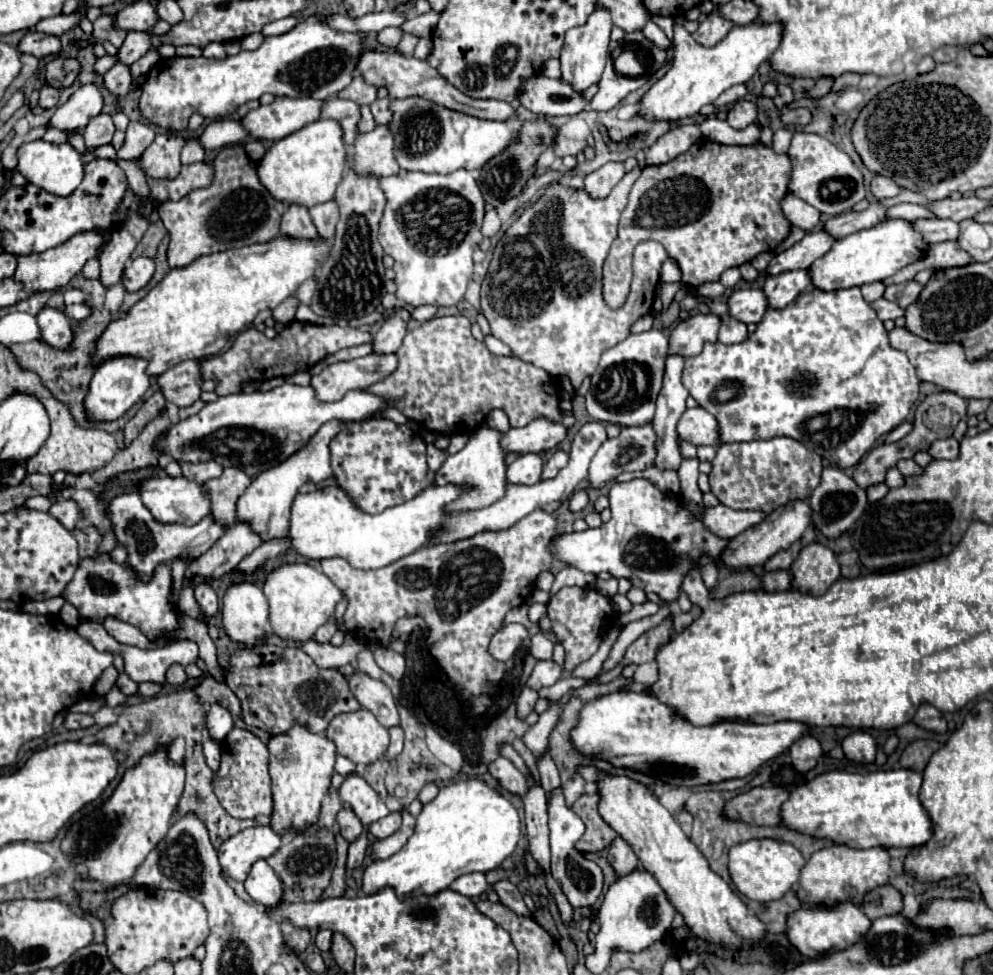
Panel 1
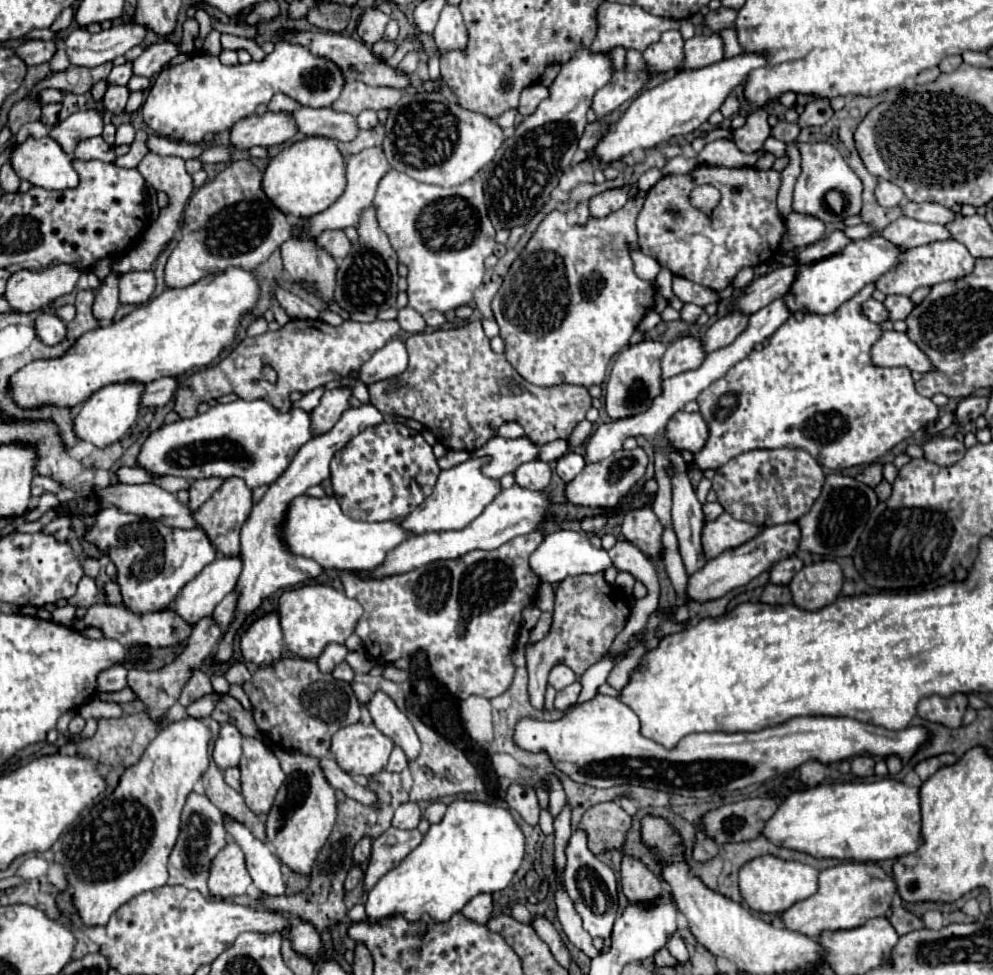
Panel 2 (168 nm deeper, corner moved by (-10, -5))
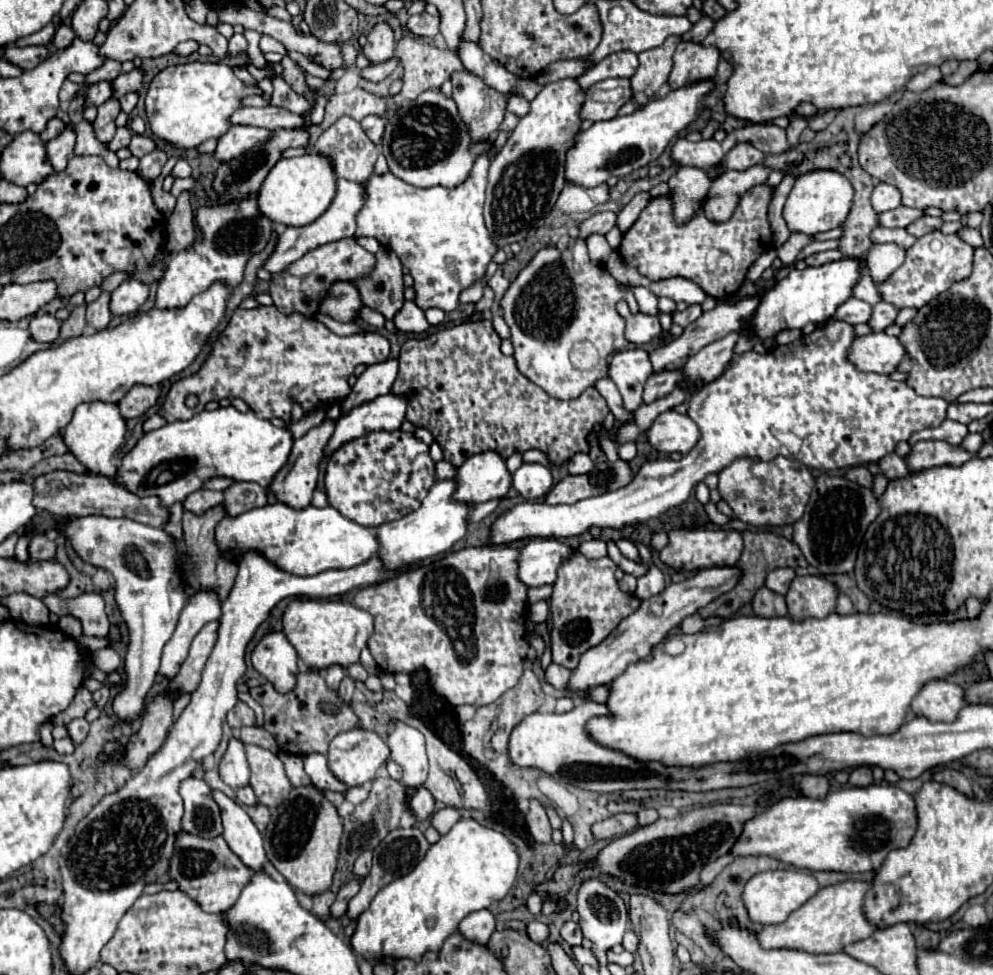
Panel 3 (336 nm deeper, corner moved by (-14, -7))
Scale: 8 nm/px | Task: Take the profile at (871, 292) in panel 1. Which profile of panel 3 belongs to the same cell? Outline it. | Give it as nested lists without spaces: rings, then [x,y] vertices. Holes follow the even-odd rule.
[[[866,271],[866,277],[862,277],[862,281],[858,281],[858,285],[854,287],[854,297],[870,303],[870,305],[876,305],[878,301],[882,301],[882,295],[878,291],[878,287],[870,281],[870,273]]]

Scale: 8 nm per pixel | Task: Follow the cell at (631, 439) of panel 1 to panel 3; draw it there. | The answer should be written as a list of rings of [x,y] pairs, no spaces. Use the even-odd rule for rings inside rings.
[[[624,459],[600,461],[590,473],[568,475],[546,495],[548,505],[558,503],[576,503],[588,497],[598,497],[616,489],[626,487],[634,479],[632,467]]]

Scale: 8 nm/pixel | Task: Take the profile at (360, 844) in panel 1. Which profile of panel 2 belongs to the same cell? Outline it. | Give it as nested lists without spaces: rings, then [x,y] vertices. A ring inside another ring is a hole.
[[[352,867],[350,869],[350,873],[346,875],[346,883],[344,883],[344,889],[346,891],[352,891],[360,881],[362,881],[362,877],[364,877],[364,873],[362,873],[362,867]]]

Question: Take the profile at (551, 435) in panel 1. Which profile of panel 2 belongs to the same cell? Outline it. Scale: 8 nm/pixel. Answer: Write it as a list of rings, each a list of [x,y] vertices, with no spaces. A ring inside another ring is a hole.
[[[492,437],[484,447],[476,449],[472,457],[490,457],[490,463],[482,467],[482,473],[490,479],[500,479],[506,473],[512,473],[518,465],[532,461],[538,457],[538,447],[526,437],[520,439],[504,439]]]

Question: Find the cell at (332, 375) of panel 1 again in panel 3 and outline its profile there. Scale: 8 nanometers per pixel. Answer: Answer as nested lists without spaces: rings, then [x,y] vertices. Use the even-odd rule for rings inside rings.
[[[324,419],[318,427],[312,427],[304,437],[294,441],[286,469],[282,469],[282,473],[278,473],[278,477],[274,477],[274,481],[270,485],[270,489],[276,493],[278,501],[286,501],[286,505],[294,505],[296,509],[310,505],[312,491],[316,489],[316,479],[318,479],[318,463],[322,459],[322,453],[324,453],[328,439],[334,433],[334,425],[336,425],[334,419]]]

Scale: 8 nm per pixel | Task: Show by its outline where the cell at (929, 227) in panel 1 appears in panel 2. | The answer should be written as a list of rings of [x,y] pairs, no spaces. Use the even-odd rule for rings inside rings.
[[[908,217],[896,219],[888,227],[884,227],[880,235],[884,239],[890,239],[890,243],[898,243],[898,247],[906,247],[906,249],[950,239],[950,233],[944,225],[922,223],[922,221],[908,219]]]

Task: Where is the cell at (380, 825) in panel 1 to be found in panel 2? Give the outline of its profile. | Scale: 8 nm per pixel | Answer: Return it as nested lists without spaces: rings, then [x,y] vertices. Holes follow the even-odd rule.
[[[408,801],[408,803],[402,803],[398,807],[398,811],[396,811],[394,819],[392,819],[392,825],[398,827],[398,829],[414,829],[414,827],[418,827],[420,817],[422,817],[422,813],[420,813],[418,803]]]

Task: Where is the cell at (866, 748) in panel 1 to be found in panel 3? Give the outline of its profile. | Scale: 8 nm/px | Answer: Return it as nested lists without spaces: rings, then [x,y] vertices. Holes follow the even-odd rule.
[[[856,767],[852,773],[850,773],[850,785],[856,785],[856,787],[866,787],[866,785],[872,785],[872,769],[870,767]]]

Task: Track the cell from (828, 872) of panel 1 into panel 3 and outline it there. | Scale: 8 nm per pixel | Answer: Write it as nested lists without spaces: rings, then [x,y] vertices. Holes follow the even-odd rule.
[[[842,881],[836,885],[822,887],[812,899],[808,899],[800,909],[792,911],[784,923],[766,925],[758,933],[758,941],[764,949],[800,949],[808,953],[836,953],[844,945],[870,937],[876,925],[864,915],[864,897],[872,889],[866,881]]]

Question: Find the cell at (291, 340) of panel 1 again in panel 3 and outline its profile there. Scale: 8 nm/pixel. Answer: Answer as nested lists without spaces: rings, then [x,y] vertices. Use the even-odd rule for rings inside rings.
[[[274,305],[252,311],[236,309],[202,369],[172,385],[160,415],[170,423],[184,421],[202,411],[210,401],[240,397],[250,409],[254,409],[254,413],[258,413],[258,417],[278,417],[288,423],[292,399],[300,401],[308,411],[320,403],[346,397],[350,393],[348,377],[352,371],[358,365],[386,361],[388,355],[390,343],[376,331],[340,337],[316,319],[308,319],[300,313],[282,315]],[[188,393],[198,395],[200,403],[196,409],[188,409],[184,405]]]

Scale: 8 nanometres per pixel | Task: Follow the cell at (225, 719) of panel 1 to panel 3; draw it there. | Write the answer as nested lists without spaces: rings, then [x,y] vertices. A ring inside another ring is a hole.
[[[236,737],[230,739],[228,749],[220,761],[220,779],[230,785],[232,789],[238,789],[242,785],[248,785],[248,761],[246,761],[246,751],[244,743]]]

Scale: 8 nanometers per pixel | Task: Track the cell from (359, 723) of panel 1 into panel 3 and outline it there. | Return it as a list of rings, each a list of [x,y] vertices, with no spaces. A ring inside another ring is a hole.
[[[356,727],[344,733],[338,733],[332,743],[330,743],[330,751],[328,751],[328,761],[330,761],[330,771],[344,781],[346,785],[354,787],[354,785],[364,785],[366,781],[372,781],[376,777],[376,771],[386,765],[386,761],[390,759],[390,747],[386,745],[386,741],[368,729]]]

